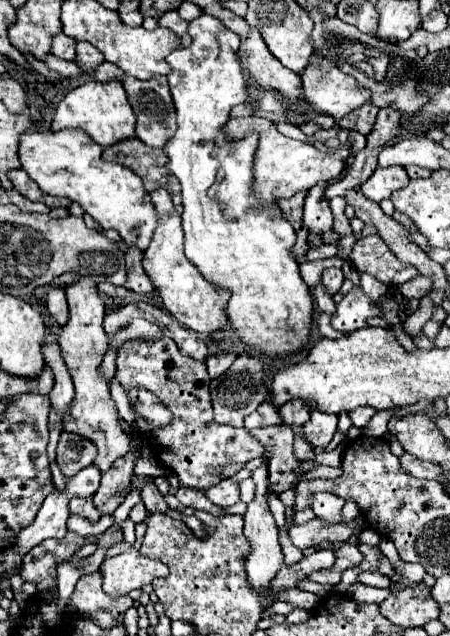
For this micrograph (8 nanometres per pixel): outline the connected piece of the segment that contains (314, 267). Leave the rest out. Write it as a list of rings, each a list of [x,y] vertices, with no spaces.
[[[338,257],[314,260],[314,262],[304,262],[304,264],[300,264],[300,274],[302,274],[304,282],[306,282],[310,288],[314,288],[314,286],[318,284],[324,268],[335,267],[341,269],[344,263],[345,261]]]

